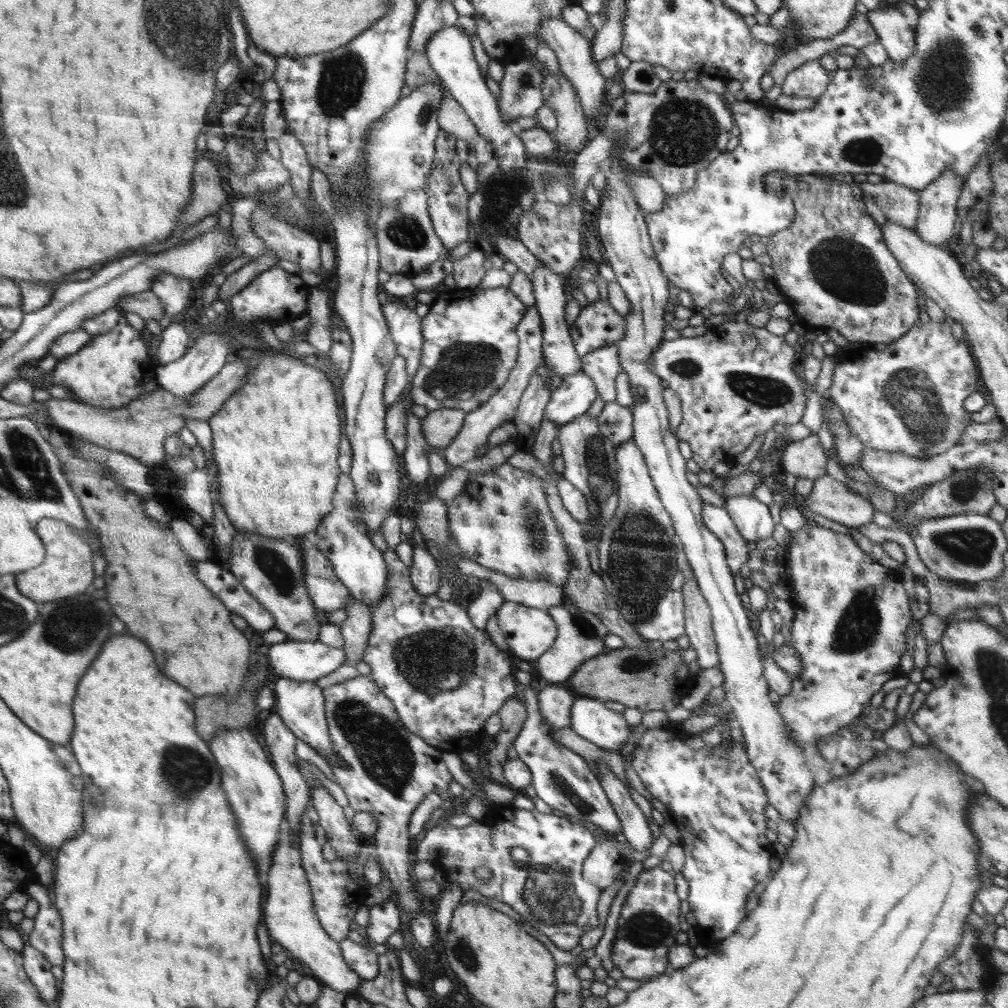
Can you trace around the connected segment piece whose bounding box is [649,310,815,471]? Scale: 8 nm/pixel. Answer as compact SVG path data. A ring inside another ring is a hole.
M748 311L735 313L732 321L713 325L704 335L663 340L649 360L649 368L679 396L682 421L677 427L678 441L687 442L701 471L712 470L718 462L744 453L759 434L766 434L777 423L789 428L802 420L808 395L814 387L794 373L797 358L783 336L770 333L746 321Z

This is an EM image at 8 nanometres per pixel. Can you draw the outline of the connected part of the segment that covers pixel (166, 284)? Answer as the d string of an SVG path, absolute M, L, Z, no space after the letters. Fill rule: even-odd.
M161 272L152 283L151 291L159 298L165 310L164 316L158 321L162 331L186 310L191 286L190 279L174 276L170 272Z

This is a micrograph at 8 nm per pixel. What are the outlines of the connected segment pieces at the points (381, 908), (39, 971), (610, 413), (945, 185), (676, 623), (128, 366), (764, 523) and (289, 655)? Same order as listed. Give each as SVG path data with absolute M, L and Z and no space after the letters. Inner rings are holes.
M386 900L378 906L369 908L369 922L366 933L372 942L385 944L388 939L388 926L400 926L400 912L392 900Z
M24 939L24 964L27 967L28 976L31 981L39 989L40 996L46 1004L53 1004L58 996L58 988L56 987L55 977L50 971L51 964L47 961L40 951L34 950L30 944Z
M616 402L605 404L597 417L602 436L616 448L632 439L633 415L631 407L619 406Z
M948 169L919 192L920 208L914 230L922 240L940 247L956 233L956 202L962 194L962 180L956 171Z
M670 589L659 598L653 618L634 624L634 630L647 640L677 640L685 635L683 594Z
M122 313L119 322L110 332L93 335L93 339L82 350L58 360L57 365L53 368L52 384L72 390L78 403L108 410L122 408L148 393L155 392L158 388L157 364L148 354L142 330L138 331L128 325L128 321L126 321L126 317L122 317Z
M752 494L727 497L723 507L736 525L736 531L748 544L773 536L775 524L768 505L758 501Z
M319 640L283 641L268 648L268 668L278 677L298 681L316 681L326 674L347 664L346 652L343 648L332 648Z

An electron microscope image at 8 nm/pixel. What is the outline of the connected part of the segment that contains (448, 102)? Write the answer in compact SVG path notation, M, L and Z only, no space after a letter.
M444 97L436 113L440 129L453 134L458 139L466 140L469 148L472 148L478 136L478 129L455 98Z

